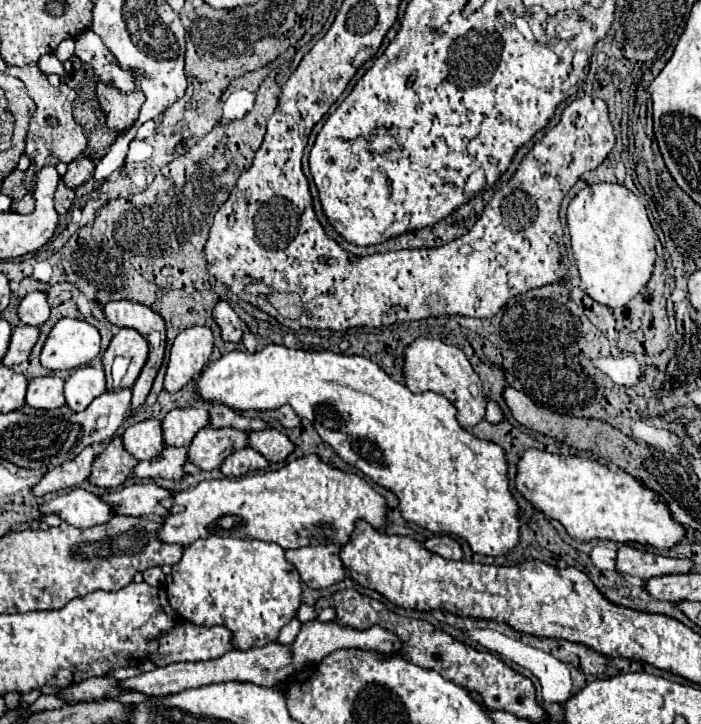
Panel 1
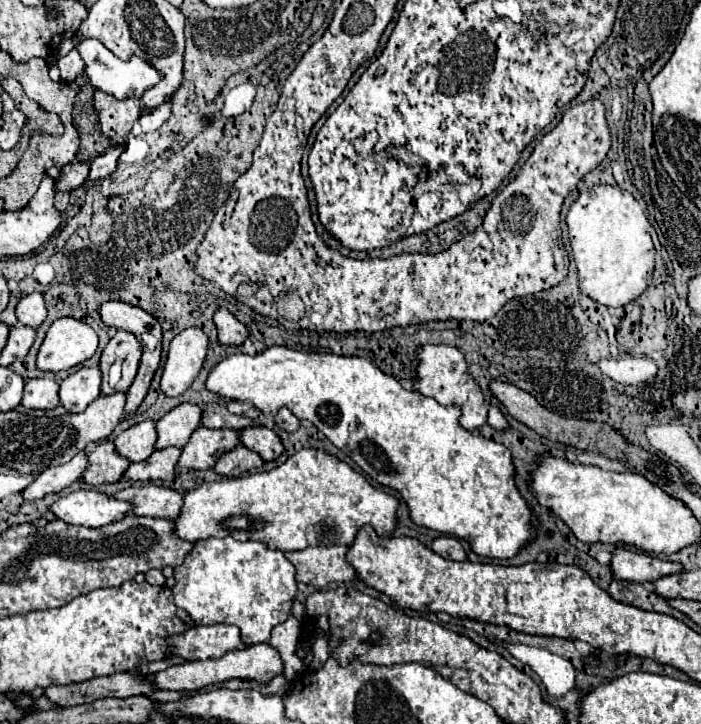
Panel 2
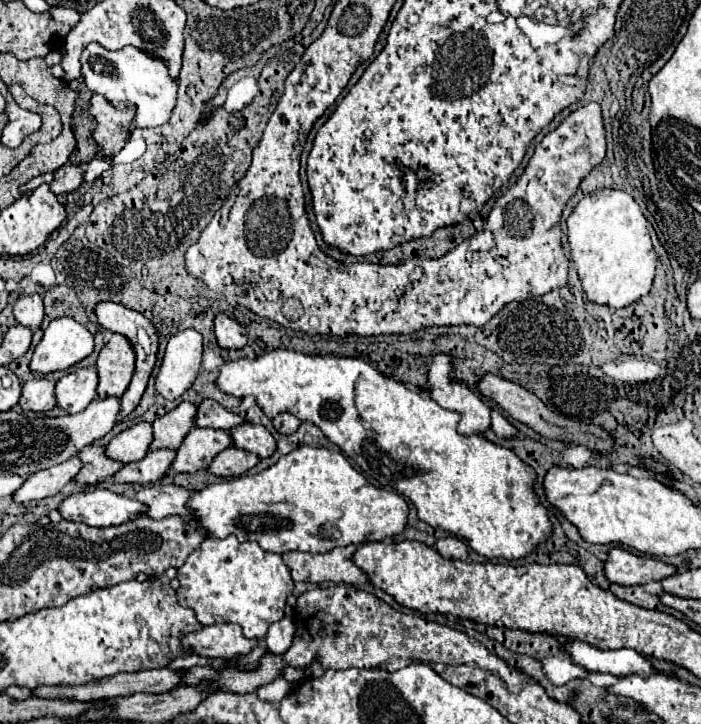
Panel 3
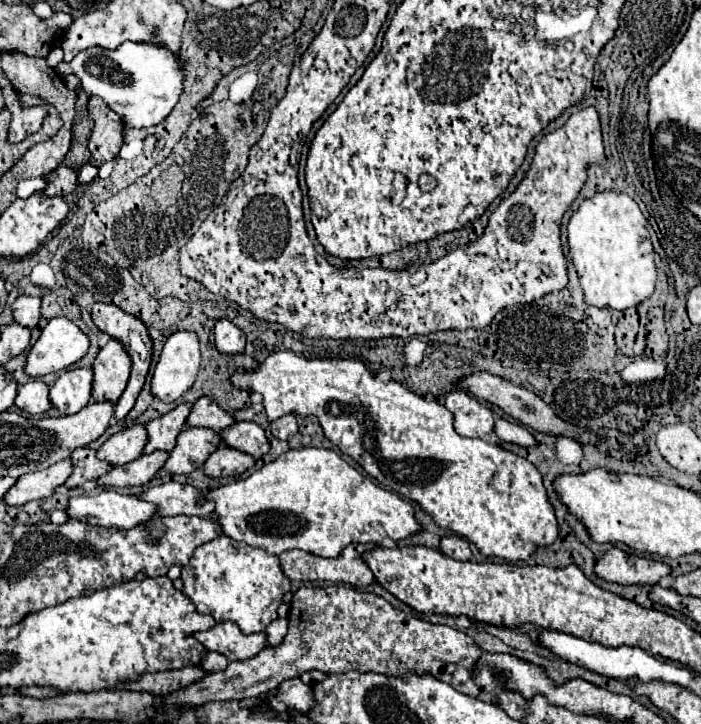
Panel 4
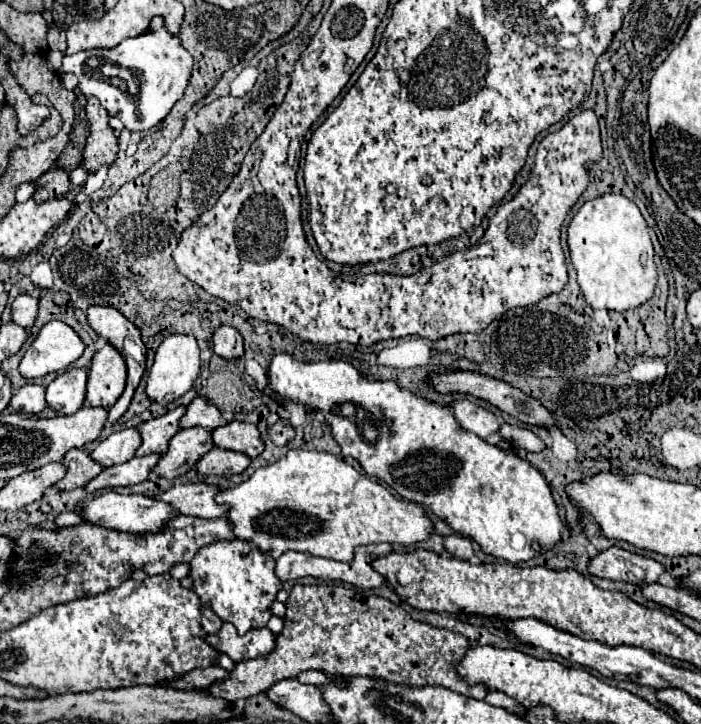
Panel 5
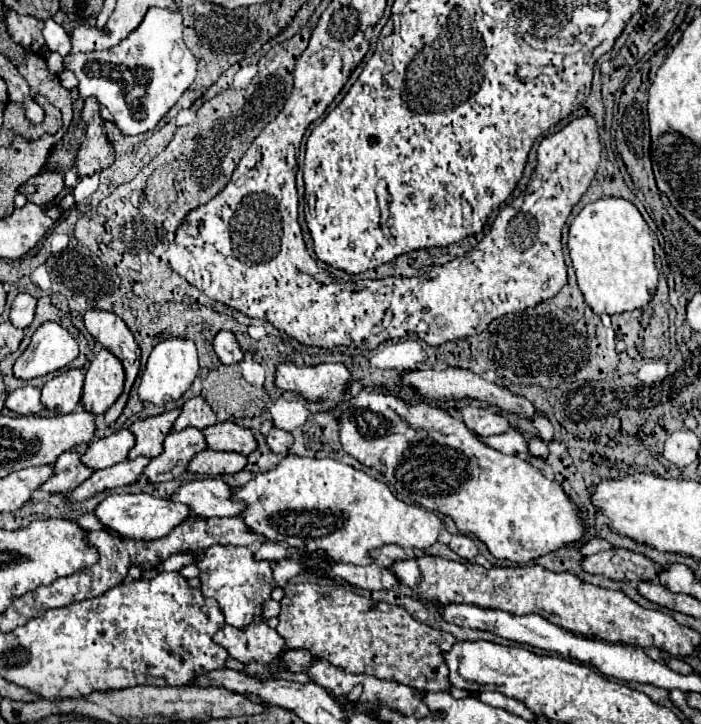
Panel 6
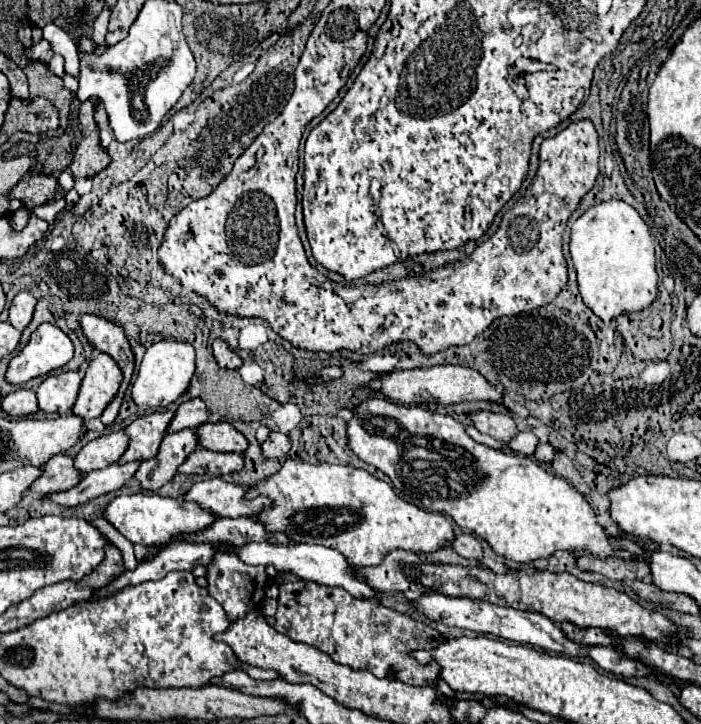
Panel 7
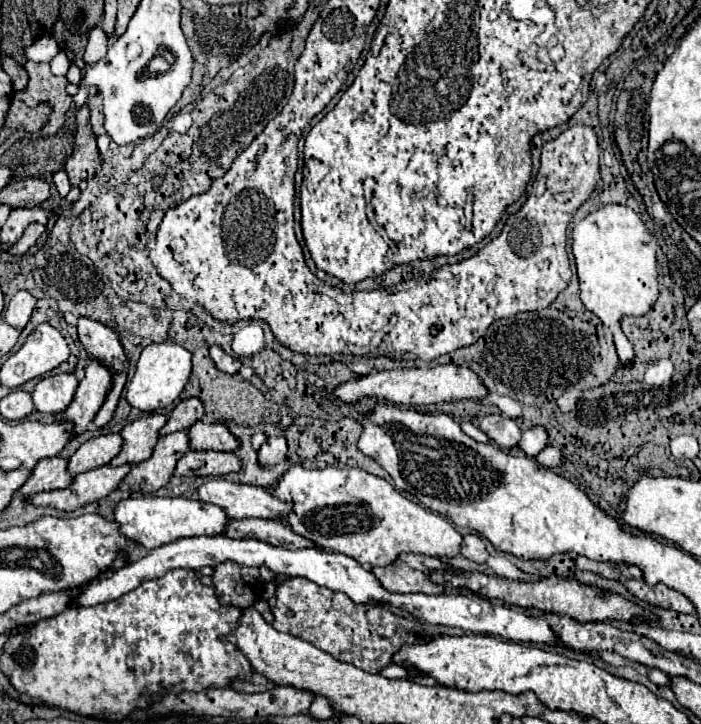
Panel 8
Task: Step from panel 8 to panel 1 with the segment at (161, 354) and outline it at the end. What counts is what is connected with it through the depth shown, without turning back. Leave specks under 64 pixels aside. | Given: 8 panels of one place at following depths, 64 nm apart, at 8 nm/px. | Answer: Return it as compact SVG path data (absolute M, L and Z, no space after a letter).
M192 326L182 330L172 342L164 388L170 394L182 390L196 374L202 372L212 354L212 346L214 336L210 328Z

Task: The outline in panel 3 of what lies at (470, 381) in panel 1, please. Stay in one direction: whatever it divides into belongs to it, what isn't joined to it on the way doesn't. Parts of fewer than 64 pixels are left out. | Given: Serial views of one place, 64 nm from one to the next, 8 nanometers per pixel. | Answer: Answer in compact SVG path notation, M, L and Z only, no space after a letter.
M436 354L430 362L426 392L446 410L460 414L458 432L464 436L484 434L490 428L490 406L472 390L450 378L452 358Z

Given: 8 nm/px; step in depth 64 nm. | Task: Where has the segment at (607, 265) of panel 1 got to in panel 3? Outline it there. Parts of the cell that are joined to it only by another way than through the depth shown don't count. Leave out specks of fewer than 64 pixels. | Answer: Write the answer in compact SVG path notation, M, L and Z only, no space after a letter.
M612 188L584 196L568 220L568 244L586 298L610 308L626 308L652 288L656 254L650 242L648 220L636 200Z

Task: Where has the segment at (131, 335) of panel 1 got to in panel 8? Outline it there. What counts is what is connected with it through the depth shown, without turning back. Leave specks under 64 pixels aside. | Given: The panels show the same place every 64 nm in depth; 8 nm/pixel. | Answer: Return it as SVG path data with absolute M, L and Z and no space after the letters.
M90 360L84 378L78 382L74 400L60 414L60 420L72 424L74 436L86 432L86 426L92 422L92 418L104 404L104 398L110 390L110 380L112 380L110 368L98 364L96 360Z

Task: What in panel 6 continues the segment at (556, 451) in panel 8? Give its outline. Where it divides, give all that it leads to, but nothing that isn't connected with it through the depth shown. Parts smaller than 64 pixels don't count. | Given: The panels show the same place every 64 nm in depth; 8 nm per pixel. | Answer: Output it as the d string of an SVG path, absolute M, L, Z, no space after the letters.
M528 436L528 438L530 438L530 454L532 454L532 456L536 456L536 458L546 458L546 456L550 454L546 442L538 440L536 436Z

